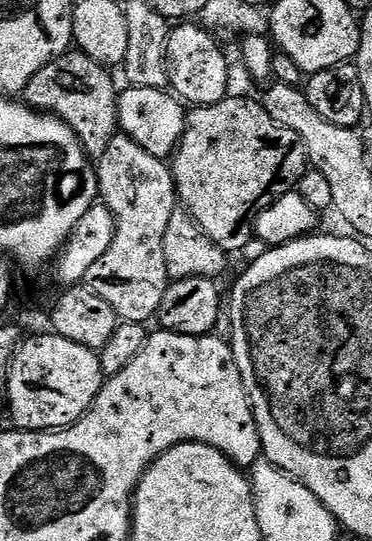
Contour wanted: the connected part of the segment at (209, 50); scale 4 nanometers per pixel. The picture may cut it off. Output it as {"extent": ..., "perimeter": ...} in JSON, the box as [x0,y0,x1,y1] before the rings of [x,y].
{"extent":[166,21,230,107],"perimeter":[[[186,21],[171,30],[166,46],[169,86],[179,100],[194,107],[211,107],[227,98],[229,92],[226,90],[230,87],[230,67],[226,64],[226,55],[221,45],[213,37],[204,27]]]}

